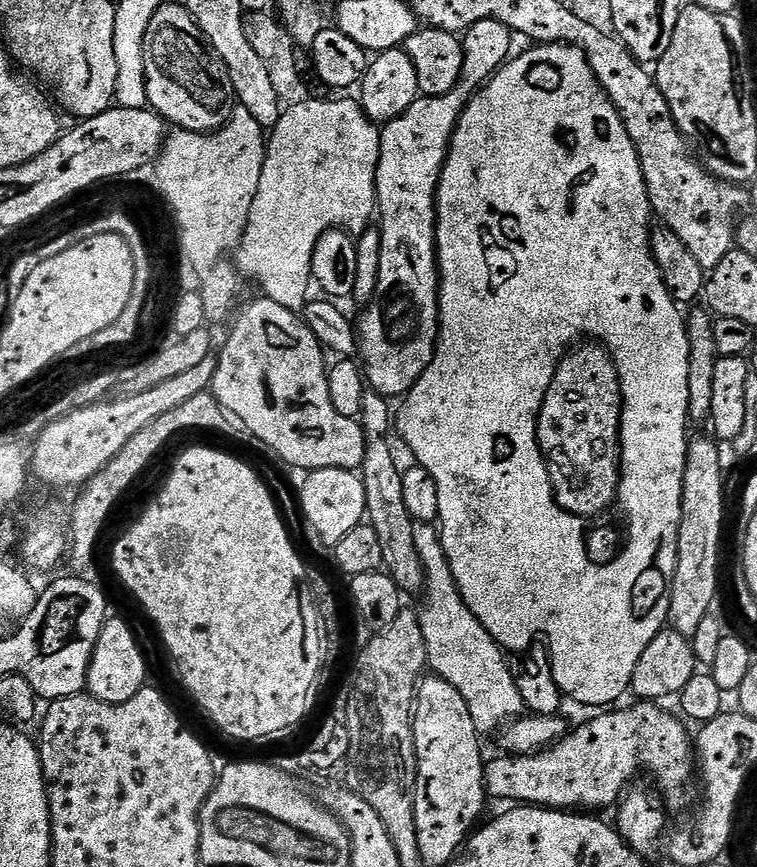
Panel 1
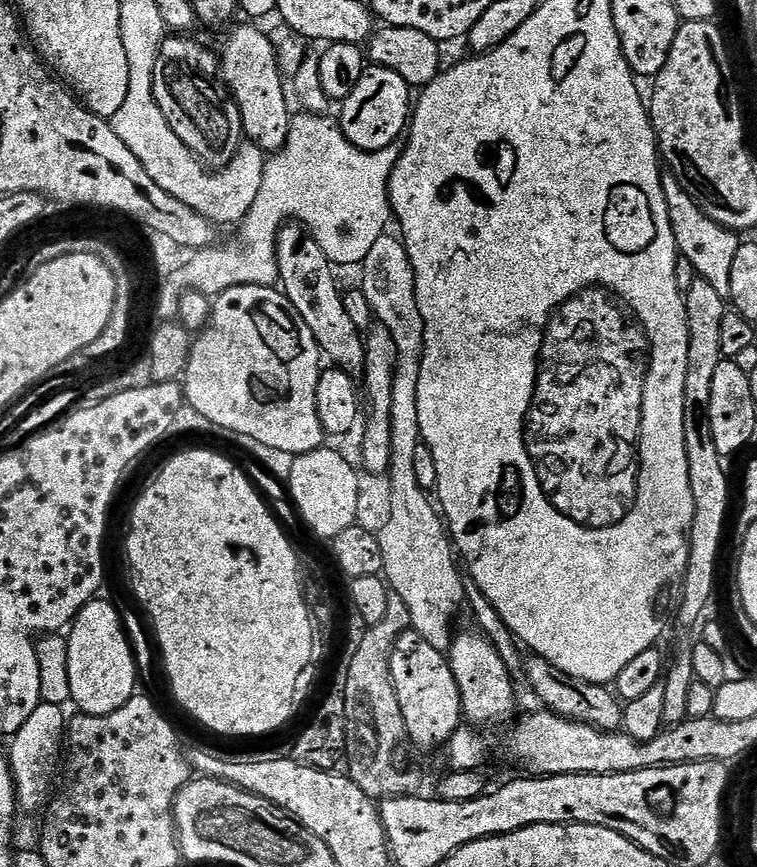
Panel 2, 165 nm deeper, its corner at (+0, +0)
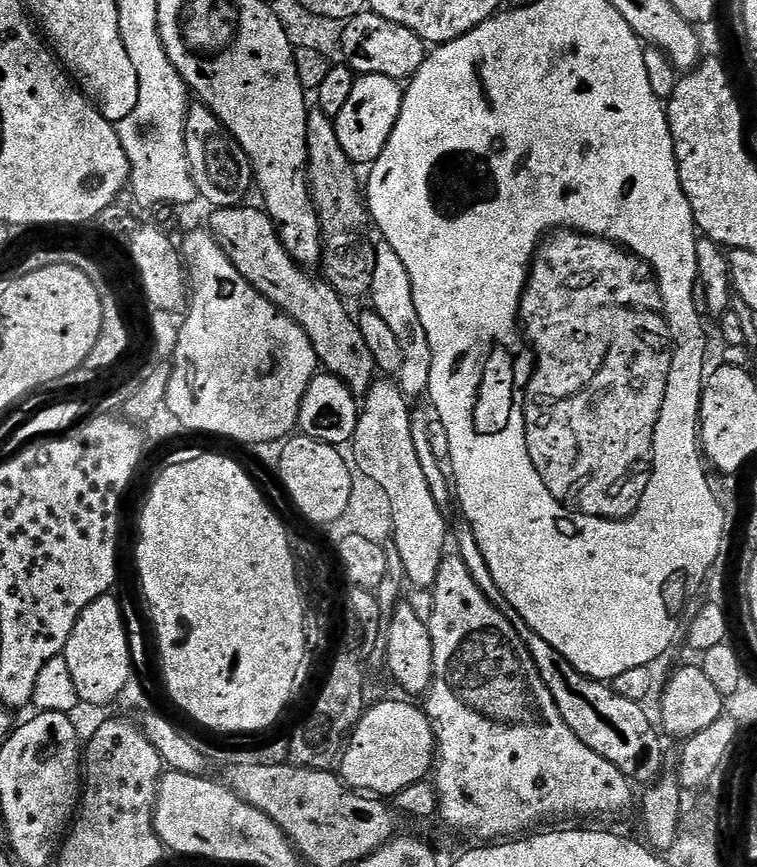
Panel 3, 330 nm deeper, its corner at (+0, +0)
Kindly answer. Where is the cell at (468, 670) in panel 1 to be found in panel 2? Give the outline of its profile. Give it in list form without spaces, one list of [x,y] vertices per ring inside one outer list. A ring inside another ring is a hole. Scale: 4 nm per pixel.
[[[392,234],[384,235],[374,243],[362,263],[362,270],[362,291],[366,302],[370,302],[373,317],[390,330],[394,343],[398,345],[394,403],[390,406],[390,468],[386,473],[392,494],[390,520],[379,534],[384,559],[382,576],[395,599],[403,608],[410,610],[411,631],[422,634],[430,646],[447,653],[454,639],[452,623],[460,607],[464,608],[466,604],[466,580],[458,567],[443,515],[433,497],[425,488],[418,486],[418,470],[414,470],[414,453],[422,442],[418,426],[418,374],[422,374],[424,357],[424,323],[416,301],[416,275],[403,239]]]

